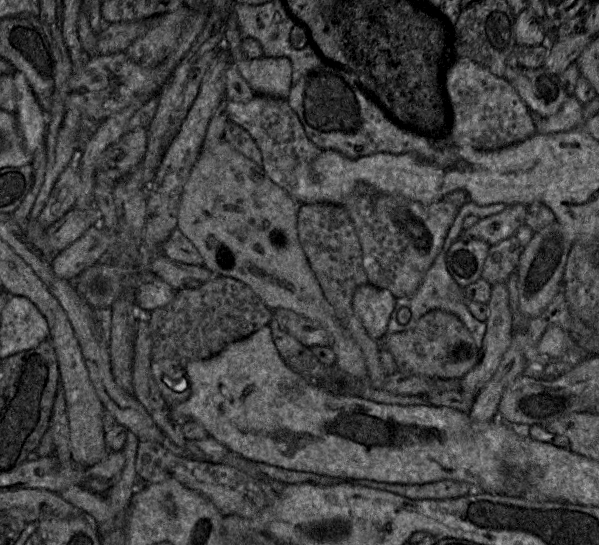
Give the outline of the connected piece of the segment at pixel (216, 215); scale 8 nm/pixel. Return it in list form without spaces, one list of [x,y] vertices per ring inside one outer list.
[[[229,120],[224,140],[211,149],[201,150],[191,170],[180,199],[177,228],[196,247],[203,258],[203,266],[214,276],[243,282],[271,310],[288,309],[318,323],[332,338],[337,368],[356,379],[367,379],[363,353],[336,317],[303,251],[297,230],[298,211],[299,203],[265,172],[262,153],[252,136]]]

